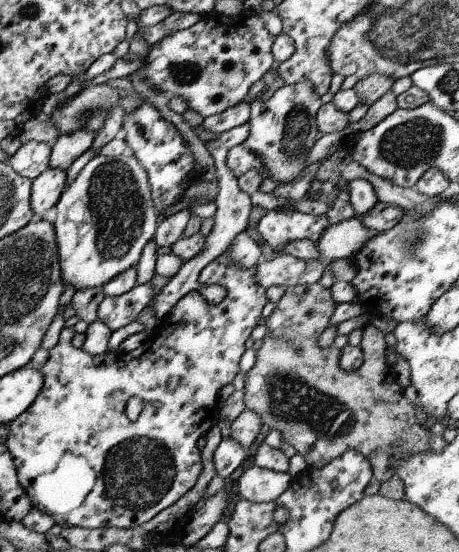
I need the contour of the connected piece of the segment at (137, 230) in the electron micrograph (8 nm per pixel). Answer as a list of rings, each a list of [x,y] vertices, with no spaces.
[[[126,147],[117,157],[105,157],[100,154],[91,159],[78,173],[77,178],[66,186],[60,195],[54,220],[56,242],[58,243],[59,263],[62,267],[62,277],[66,285],[76,291],[103,287],[115,276],[129,268],[136,267],[140,262],[140,252],[146,242],[155,236],[156,224],[155,206],[150,198],[150,185],[146,176],[147,169],[135,157],[134,151]]]

